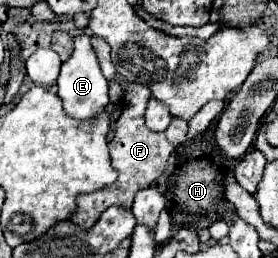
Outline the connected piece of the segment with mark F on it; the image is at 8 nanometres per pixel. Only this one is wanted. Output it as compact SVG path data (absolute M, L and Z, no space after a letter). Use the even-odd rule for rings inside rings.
M110 82L110 100L112 98L120 98L124 104L128 104L120 118L114 122L114 136L110 140L110 156L112 156L112 168L118 170L118 180L114 184L110 184L106 190L98 190L98 192L90 192L90 194L80 194L78 196L78 208L76 214L70 218L76 226L88 230L92 228L100 214L110 208L110 206L124 206L124 208L132 208L134 202L134 194L140 188L150 186L156 178L162 176L162 172L166 170L166 162L170 158L170 154L182 144L186 142L186 132L188 132L188 123L174 117L170 126L164 132L152 132L146 128L144 124L144 110L148 104L148 98L152 96L148 86L144 84L128 84L126 90L122 90L122 82Z

